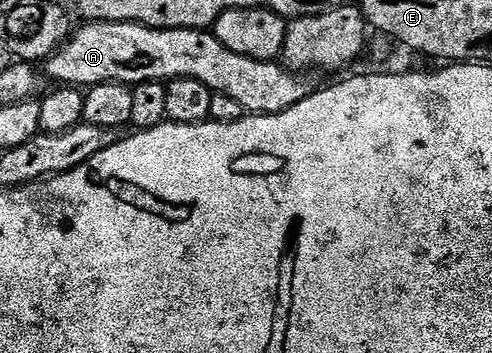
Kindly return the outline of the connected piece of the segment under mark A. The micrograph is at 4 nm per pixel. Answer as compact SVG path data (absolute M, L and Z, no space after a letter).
M87 22L80 30L78 27L71 37L46 59L46 66L45 74L48 79L53 78L57 84L76 88L100 86L102 82L134 84L166 83L172 78L201 80L201 84L205 84L212 92L233 96L233 100L238 100L247 114L280 114L293 108L293 104L301 104L301 100L314 94L317 89L317 83L311 79L314 77L310 73L288 70L278 61L262 62L249 56L237 56L237 52L229 52L229 48L225 48L225 44L221 44L221 40L217 40L214 33L207 30L156 30L153 26L143 26L139 22Z

